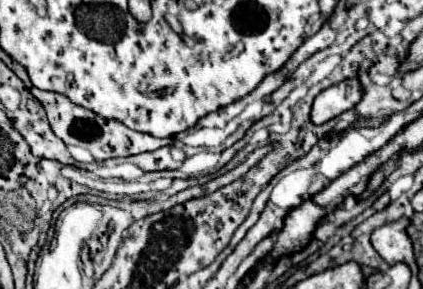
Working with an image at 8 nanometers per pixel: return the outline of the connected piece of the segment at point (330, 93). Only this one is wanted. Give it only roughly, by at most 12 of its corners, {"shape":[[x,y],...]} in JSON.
{"shape":[[345,79],[315,97],[321,125],[361,101],[361,81]]}

